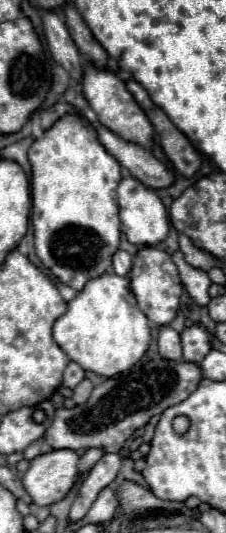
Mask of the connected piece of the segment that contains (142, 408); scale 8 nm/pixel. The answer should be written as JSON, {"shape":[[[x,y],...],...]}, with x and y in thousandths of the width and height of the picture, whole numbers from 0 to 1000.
{"shape":[[[827,677],[615,681],[535,707],[465,711],[447,722],[429,722],[376,760],[341,760],[323,767],[252,767],[235,797],[173,827],[137,831],[102,854],[119,865],[137,865],[181,850],[252,842],[350,846],[403,839],[456,839],[473,850],[518,850],[588,816],[588,809],[650,797],[677,779],[704,779],[739,764],[819,752],[819,745],[836,745],[872,730],[889,707],[889,692],[863,681]]]}

